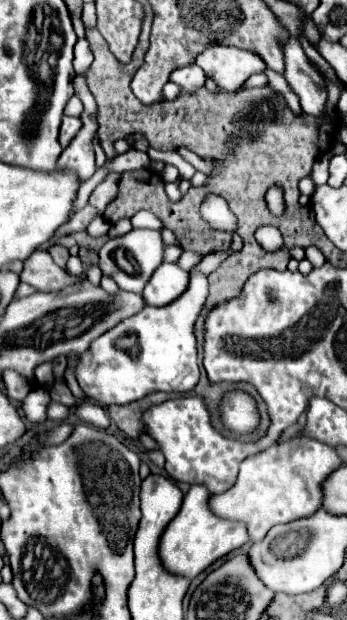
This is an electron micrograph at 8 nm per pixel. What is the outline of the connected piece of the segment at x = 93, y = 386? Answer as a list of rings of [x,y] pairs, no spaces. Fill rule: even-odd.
[[[190,270],[190,286],[168,306],[148,306],[130,320],[120,322],[80,354],[74,376],[84,394],[102,406],[130,404],[150,392],[192,392],[198,382],[198,346],[194,324],[208,298],[208,276]]]

